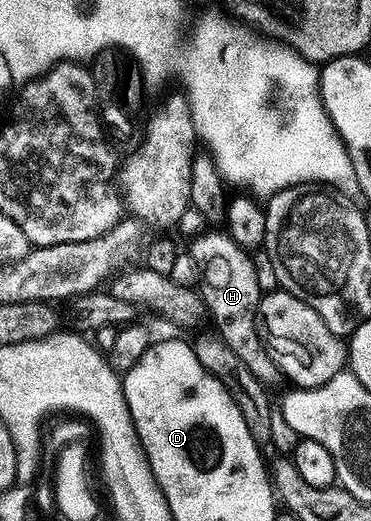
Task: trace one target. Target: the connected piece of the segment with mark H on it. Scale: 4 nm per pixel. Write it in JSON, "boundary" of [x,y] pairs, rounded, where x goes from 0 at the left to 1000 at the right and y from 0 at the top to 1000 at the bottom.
{"boundary":[[[555,443],[539,449],[512,464],[509,484],[520,499],[536,507],[542,568],[558,585],[561,603],[571,610],[580,607],[577,637],[590,653],[660,697],[709,741],[733,743],[749,731],[760,733],[763,714],[747,704],[747,697],[736,697],[725,674],[714,674],[687,626],[687,599],[698,587],[704,557],[693,543],[693,520],[679,488],[647,474],[609,443]]]}

